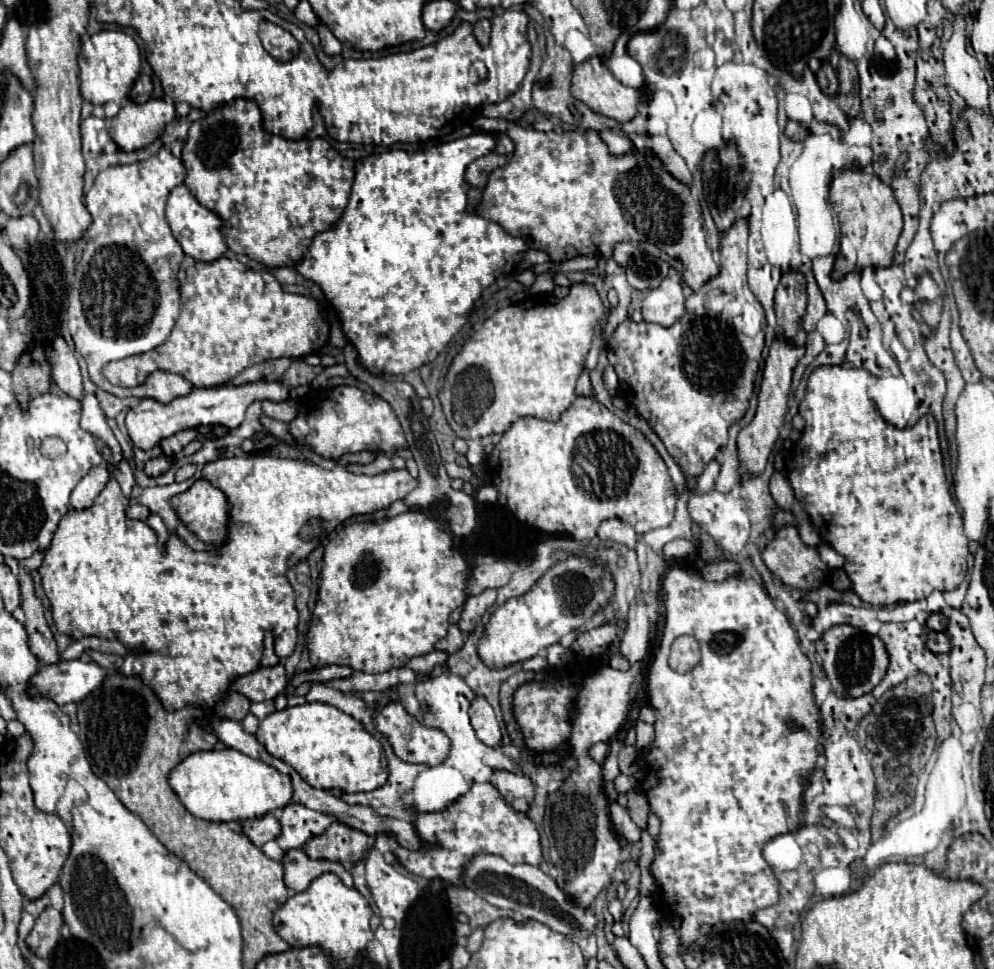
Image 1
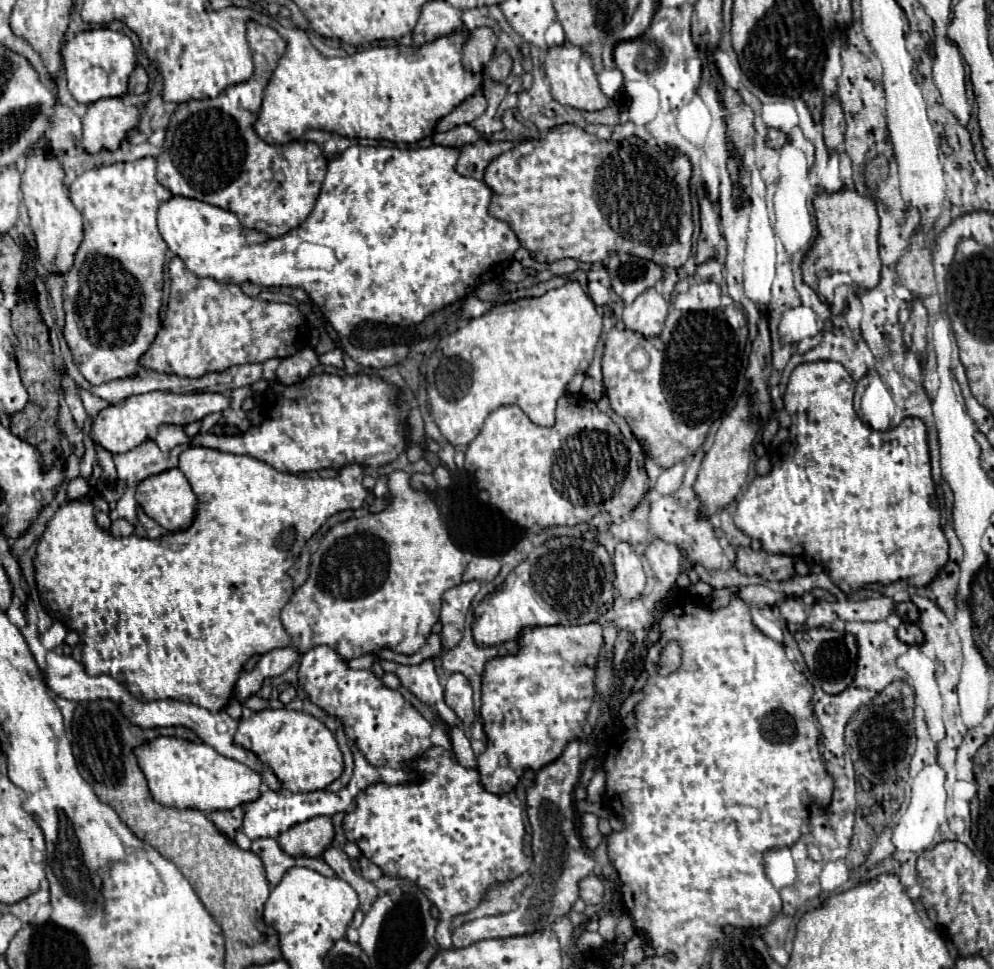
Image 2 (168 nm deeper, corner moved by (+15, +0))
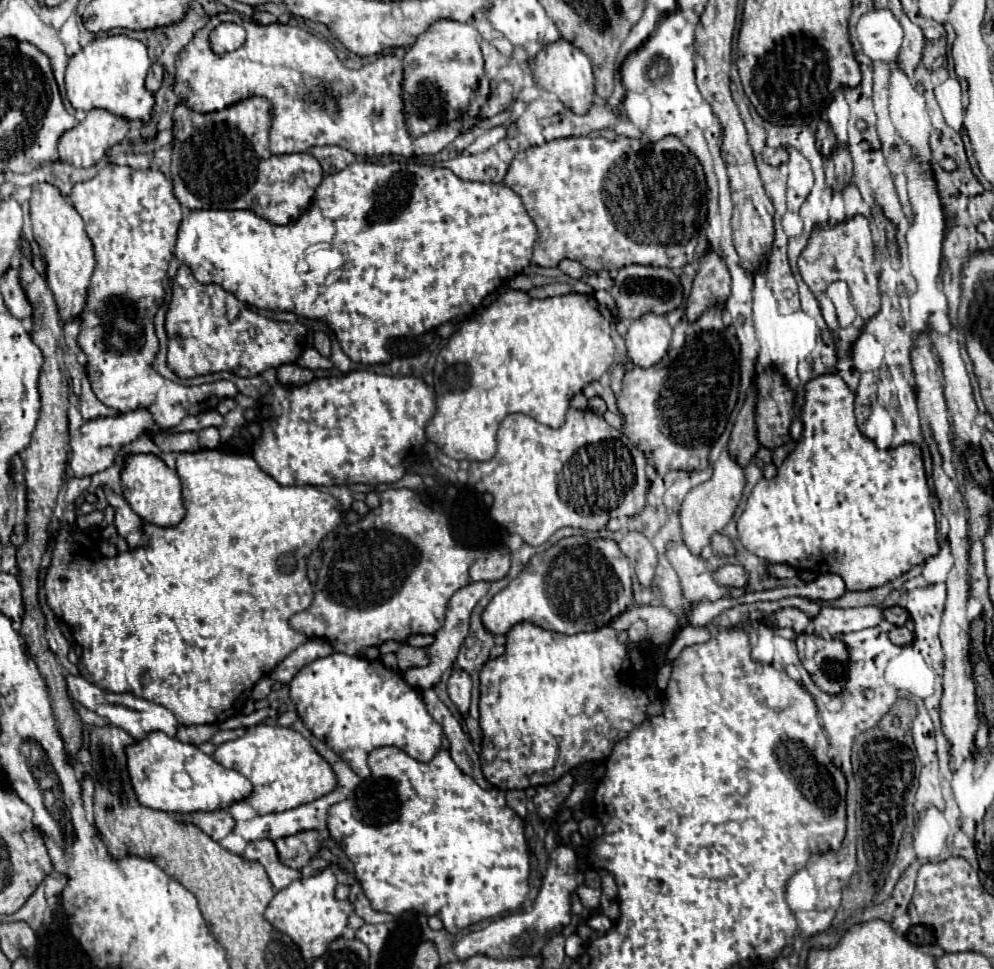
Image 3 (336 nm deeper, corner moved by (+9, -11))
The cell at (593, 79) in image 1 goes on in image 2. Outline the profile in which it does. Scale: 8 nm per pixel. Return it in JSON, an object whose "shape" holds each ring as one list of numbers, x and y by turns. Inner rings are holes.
{"shape":[[568,41,562,43,562,45,550,47,546,57,544,57,544,73,550,81,552,97,556,101,560,101,562,105,568,105,568,107,574,107,574,109,584,109,584,111,606,107,608,99,600,91,600,85,596,81,596,73,592,71,590,55,586,51,582,51,580,47,568,43]]}

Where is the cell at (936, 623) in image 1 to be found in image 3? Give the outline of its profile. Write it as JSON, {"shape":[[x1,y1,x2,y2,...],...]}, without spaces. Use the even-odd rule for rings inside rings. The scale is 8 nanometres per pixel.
{"shape":[[900,606,886,608,886,610,884,610,884,616,886,616,886,620,892,622,894,626,904,626,904,624,908,622,908,618,910,618,910,614,908,614,904,608,900,608]]}

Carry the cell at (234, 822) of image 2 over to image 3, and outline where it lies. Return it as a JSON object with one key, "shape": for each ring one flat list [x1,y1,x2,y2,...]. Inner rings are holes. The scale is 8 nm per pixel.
{"shape":[[216,810,216,812,194,812,194,814,182,816,182,820,198,826,202,832,206,832,214,840,226,838,234,830,234,824,236,824,234,818,228,812,224,812,224,810]]}

